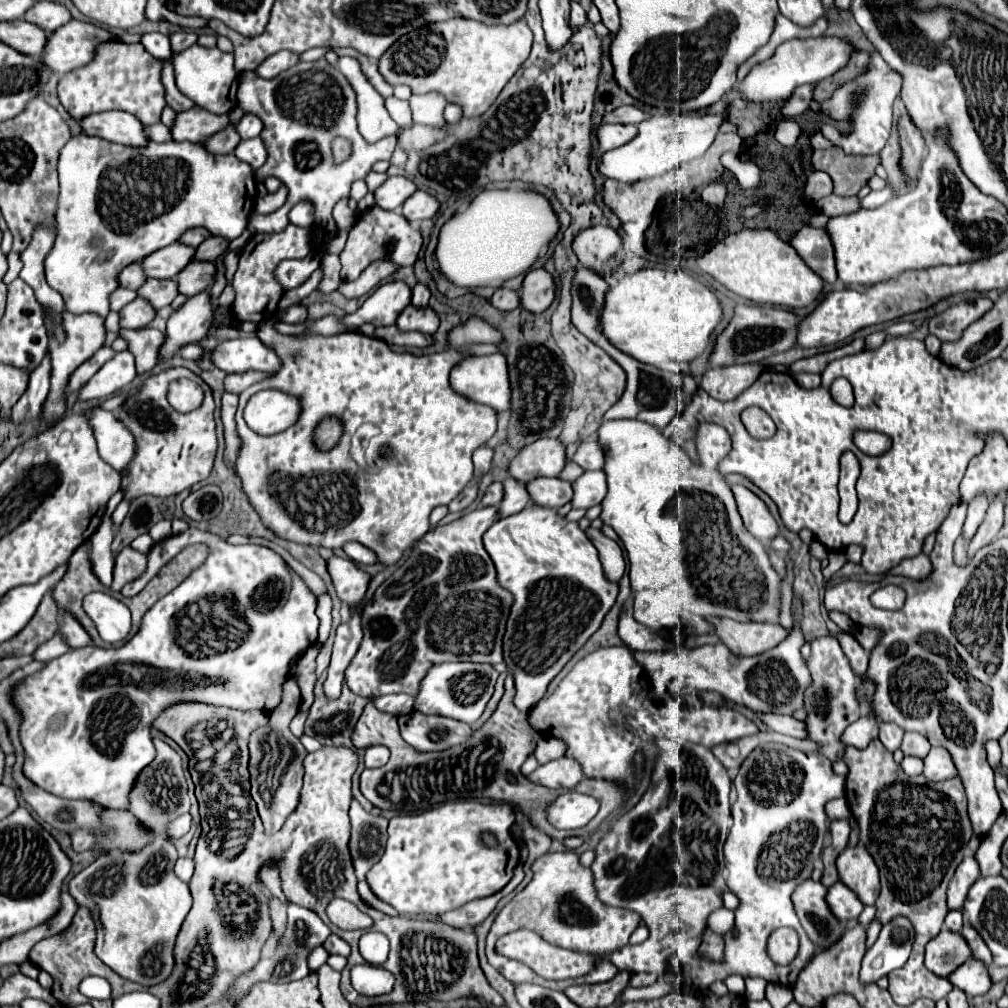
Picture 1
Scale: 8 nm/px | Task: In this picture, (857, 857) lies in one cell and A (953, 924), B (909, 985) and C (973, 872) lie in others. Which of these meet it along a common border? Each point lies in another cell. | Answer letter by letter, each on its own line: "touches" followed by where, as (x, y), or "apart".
A: apart
B: touches (877, 867)
C: apart

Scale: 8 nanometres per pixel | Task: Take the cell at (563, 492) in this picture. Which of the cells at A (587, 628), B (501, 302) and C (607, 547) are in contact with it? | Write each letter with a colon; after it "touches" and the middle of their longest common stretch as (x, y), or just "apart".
A: touches (543, 505)
B: apart
C: apart

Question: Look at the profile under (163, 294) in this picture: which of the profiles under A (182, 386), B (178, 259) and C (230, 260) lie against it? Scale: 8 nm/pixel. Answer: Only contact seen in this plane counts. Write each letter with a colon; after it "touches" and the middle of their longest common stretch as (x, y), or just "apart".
A: apart
B: touches (162, 278)
C: apart

